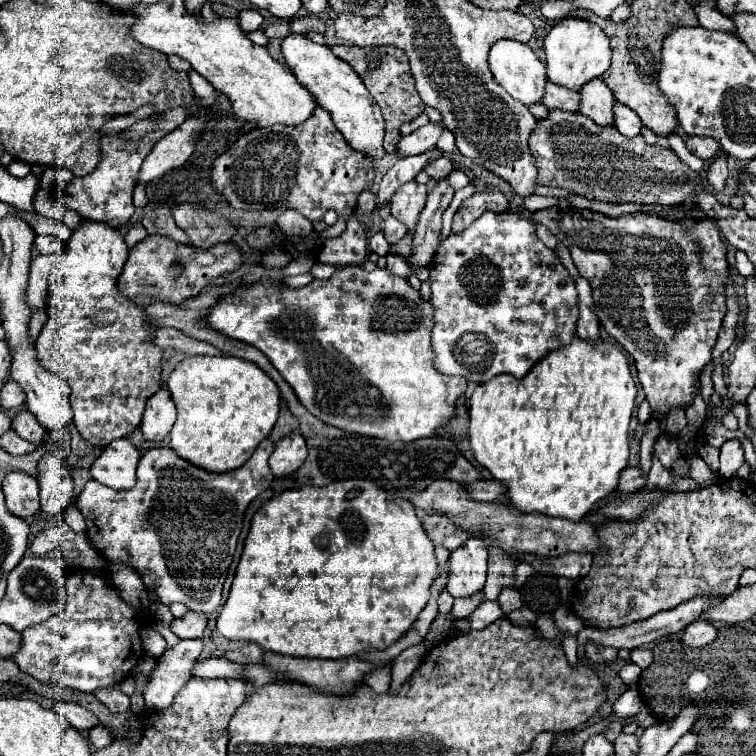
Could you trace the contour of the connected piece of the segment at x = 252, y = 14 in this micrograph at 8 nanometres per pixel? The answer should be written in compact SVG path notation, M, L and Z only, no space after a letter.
M246 9L242 11L242 29L244 31L256 31L262 25L264 17L256 9Z

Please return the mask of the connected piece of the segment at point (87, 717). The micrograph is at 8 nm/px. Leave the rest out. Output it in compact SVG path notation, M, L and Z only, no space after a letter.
M56 701L54 711L60 713L74 729L78 729L82 733L88 733L98 722L96 715L92 711L84 709L78 703L72 703L72 701Z

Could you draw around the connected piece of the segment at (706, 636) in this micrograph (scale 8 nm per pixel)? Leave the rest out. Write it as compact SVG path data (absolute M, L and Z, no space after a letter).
M694 621L684 629L680 641L686 647L704 647L716 637L716 633L716 627L712 627L708 621Z

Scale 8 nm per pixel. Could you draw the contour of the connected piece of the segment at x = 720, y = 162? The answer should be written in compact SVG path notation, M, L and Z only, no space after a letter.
M720 155L710 167L708 167L708 183L716 191L724 191L728 179L728 167L726 167L726 155Z

